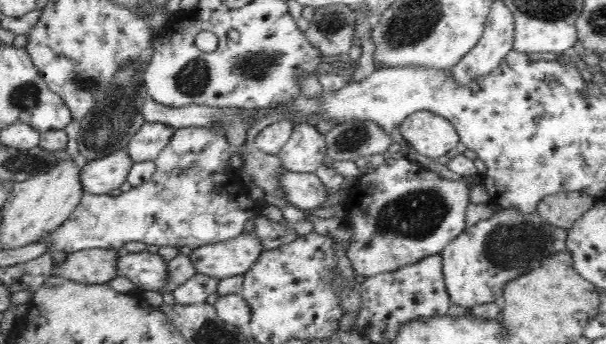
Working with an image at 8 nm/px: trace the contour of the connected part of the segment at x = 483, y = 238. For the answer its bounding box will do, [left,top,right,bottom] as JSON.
[442,208,555,310]

